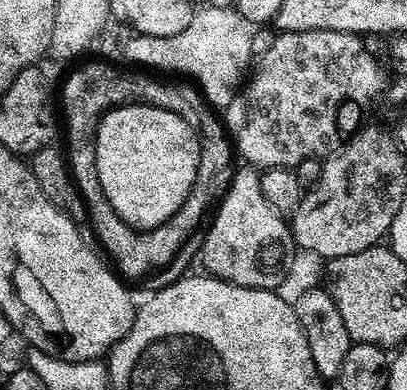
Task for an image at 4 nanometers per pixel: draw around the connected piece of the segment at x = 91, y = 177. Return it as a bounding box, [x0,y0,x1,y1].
[67,110,235,278]

